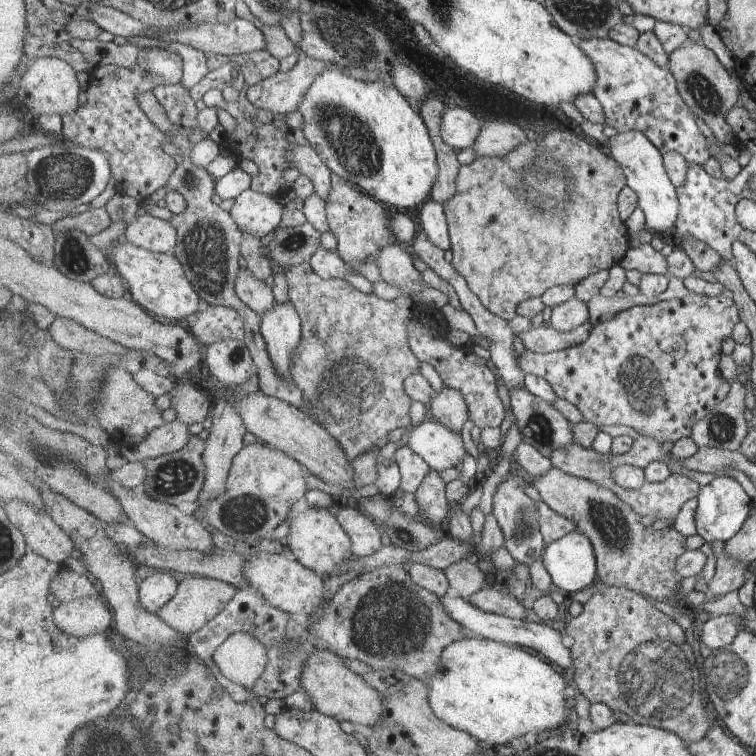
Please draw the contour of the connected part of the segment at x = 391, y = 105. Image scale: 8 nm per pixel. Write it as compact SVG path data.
M329 62L315 80L299 112L304 117L304 137L329 169L345 181L359 187L373 199L393 211L420 209L432 197L440 176L438 152L420 112L415 112L407 98L386 77L367 83L346 74L346 68Z

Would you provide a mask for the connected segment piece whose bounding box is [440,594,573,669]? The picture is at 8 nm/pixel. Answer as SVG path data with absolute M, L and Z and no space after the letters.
M447 594L440 598L444 612L453 618L461 627L465 628L469 635L474 635L483 639L490 639L505 645L525 646L531 648L544 657L557 663L563 669L572 668L571 650L569 650L569 641L562 638L559 632L556 632L551 626L545 624L535 624L535 622L526 622L525 619L513 619L496 613L483 611L480 607L474 606L468 598L453 598Z

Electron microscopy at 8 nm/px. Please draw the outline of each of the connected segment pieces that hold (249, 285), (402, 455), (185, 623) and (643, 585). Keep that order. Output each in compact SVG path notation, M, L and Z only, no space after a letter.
M249 268L243 270L236 283L236 292L239 299L255 313L260 316L269 313L276 304L274 291L265 282L259 281Z
M408 444L399 448L396 458L402 475L400 487L402 493L416 494L425 478L432 472L430 465L419 454L416 454Z
M201 575L191 576L180 582L178 594L158 611L158 616L183 636L193 635L214 620L236 597L237 589L225 582L206 578Z
M553 466L546 474L533 477L531 485L539 492L542 501L555 513L570 519L594 544L596 558L598 559L598 582L605 582L609 586L628 587L637 593L642 593L659 601L670 604L677 602L675 592L681 586L683 579L676 570L678 559L685 554L685 536L679 534L673 527L666 532L658 532L641 524L639 517L625 502L622 502L611 490L598 486L582 477L577 477Z

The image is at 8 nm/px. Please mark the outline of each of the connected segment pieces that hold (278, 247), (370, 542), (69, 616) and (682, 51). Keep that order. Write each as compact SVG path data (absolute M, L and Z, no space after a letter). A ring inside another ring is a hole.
M309 222L299 227L280 227L274 232L267 250L275 269L310 262L321 247L321 234Z
M342 504L339 523L352 541L352 552L357 557L376 554L383 547L379 526L363 510L348 508Z
M88 597L59 604L54 610L54 621L66 634L87 637L112 633L113 614L103 600Z
M690 41L670 54L670 71L679 83L679 94L689 108L710 127L714 137L723 144L735 143L735 129L729 126L727 114L737 106L741 84L739 77L731 76L719 62L717 54L704 44Z

